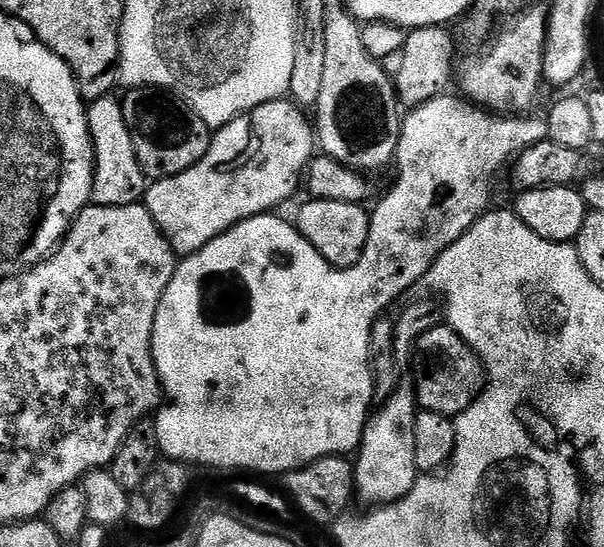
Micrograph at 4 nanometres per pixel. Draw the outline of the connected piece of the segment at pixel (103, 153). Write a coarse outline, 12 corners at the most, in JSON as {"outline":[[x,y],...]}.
{"outline":[[87,104],[96,150],[91,202],[140,203],[150,180],[134,153],[124,104]]}

